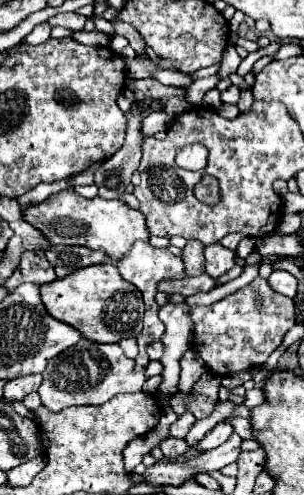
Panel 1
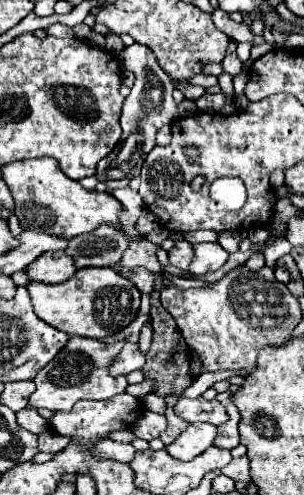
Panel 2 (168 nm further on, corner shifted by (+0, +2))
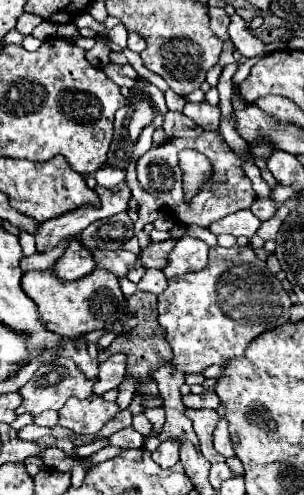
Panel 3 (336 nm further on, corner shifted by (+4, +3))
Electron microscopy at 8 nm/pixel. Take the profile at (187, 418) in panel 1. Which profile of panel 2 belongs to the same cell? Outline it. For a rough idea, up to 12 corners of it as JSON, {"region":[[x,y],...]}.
{"region":[[144,411],[130,431],[146,441],[166,429],[166,417]]}

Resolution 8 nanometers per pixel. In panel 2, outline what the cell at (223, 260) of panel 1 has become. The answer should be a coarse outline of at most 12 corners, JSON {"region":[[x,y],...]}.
{"region":[[218,243],[194,245],[194,275],[218,271],[228,253]]}

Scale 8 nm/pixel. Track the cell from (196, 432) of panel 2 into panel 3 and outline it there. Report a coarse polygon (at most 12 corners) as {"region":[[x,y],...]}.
{"region":[[164,440],[154,452],[154,462],[172,468],[180,460],[180,442]]}

